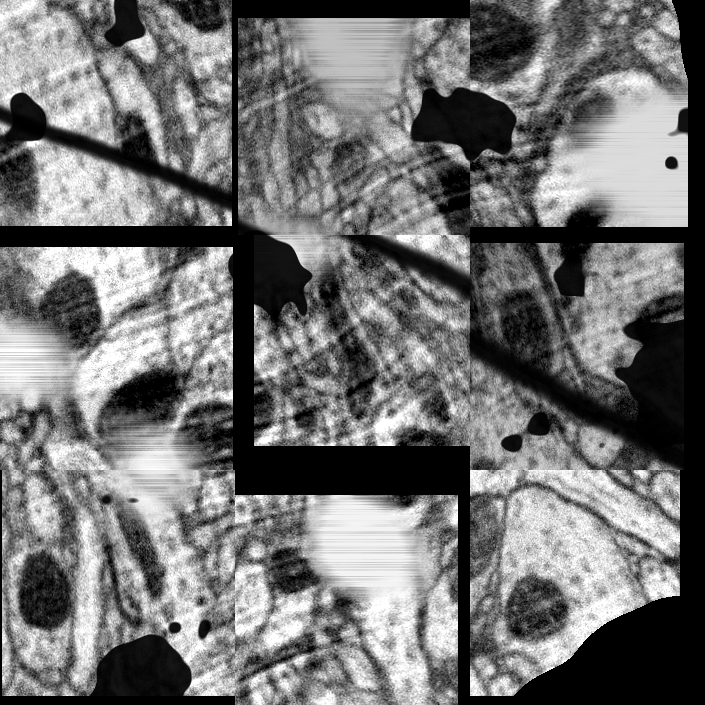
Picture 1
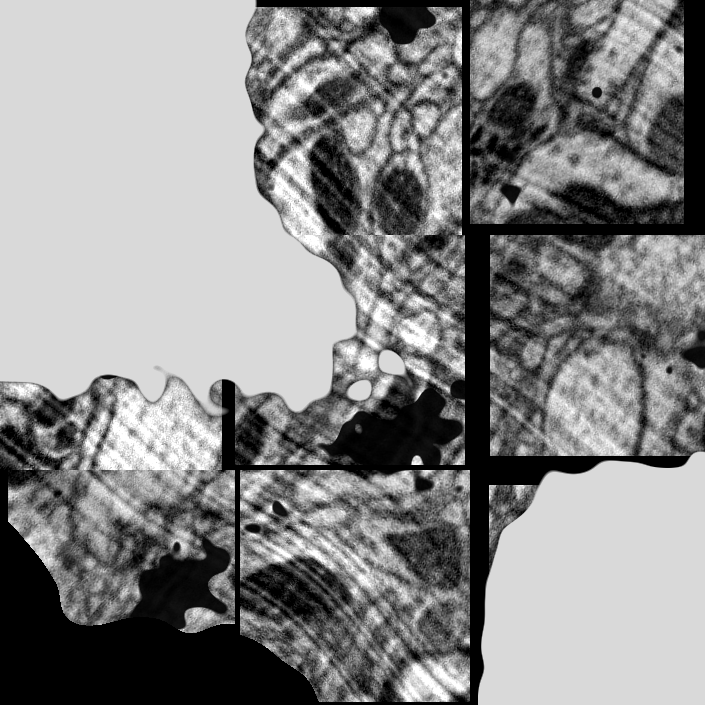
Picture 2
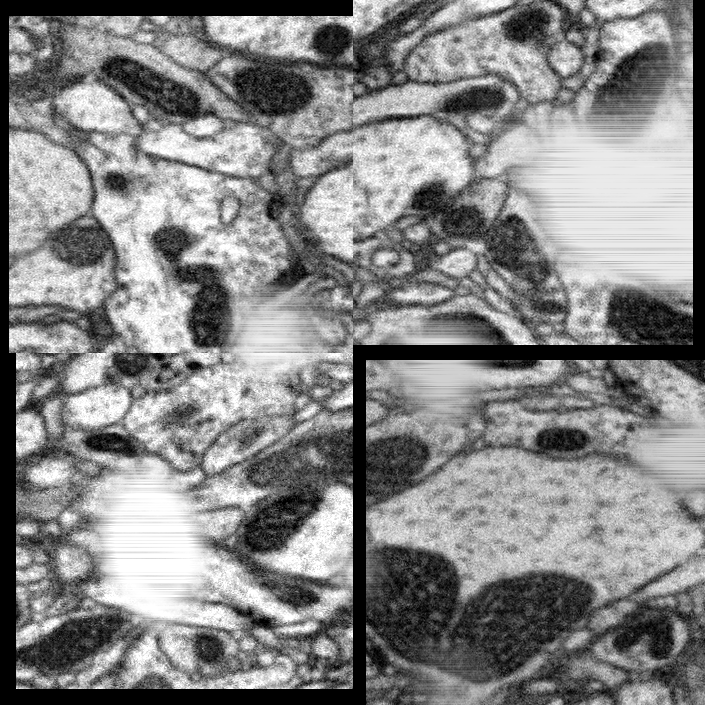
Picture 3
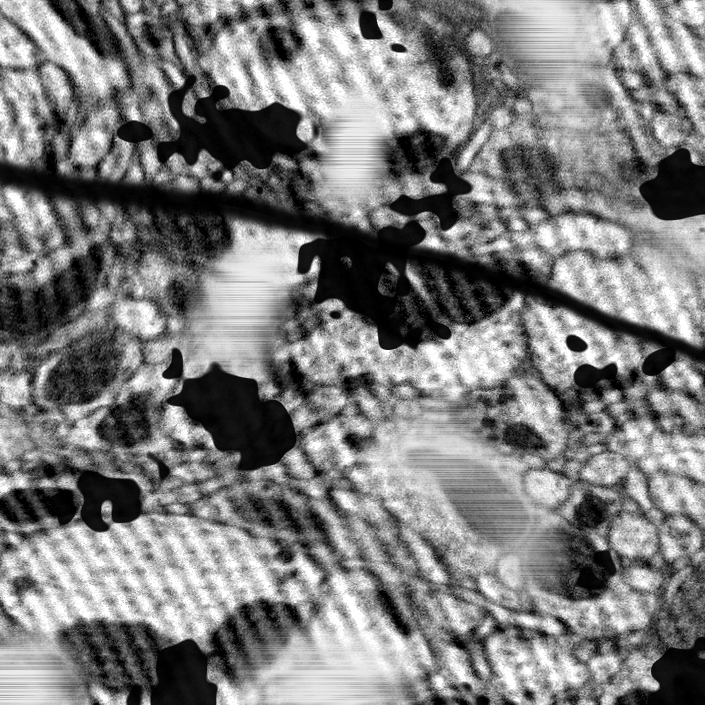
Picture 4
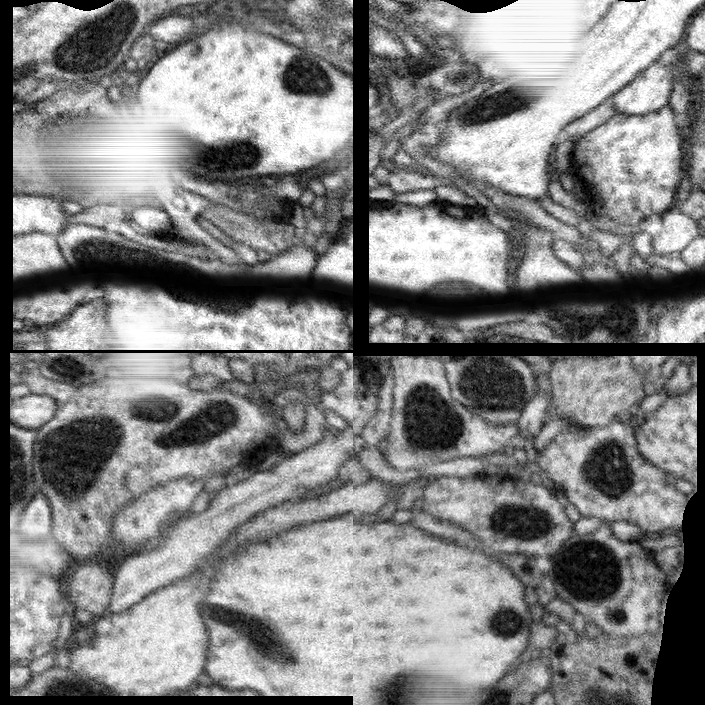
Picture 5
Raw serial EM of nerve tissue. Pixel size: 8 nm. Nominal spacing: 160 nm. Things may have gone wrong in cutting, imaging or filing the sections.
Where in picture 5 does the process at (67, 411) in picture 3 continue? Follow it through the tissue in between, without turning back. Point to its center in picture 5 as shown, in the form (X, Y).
(35, 411)

